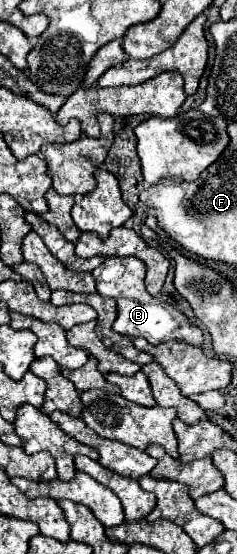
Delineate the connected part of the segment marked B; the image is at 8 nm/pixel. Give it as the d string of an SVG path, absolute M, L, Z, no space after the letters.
M106 258L100 268L92 272L96 280L96 288L102 296L116 300L116 320L114 320L114 332L124 336L142 336L150 344L160 344L168 340L180 340L188 342L192 346L202 346L202 330L192 324L180 310L176 310L172 304L166 304L154 296L150 296L144 288L144 276L146 266L138 258Z

